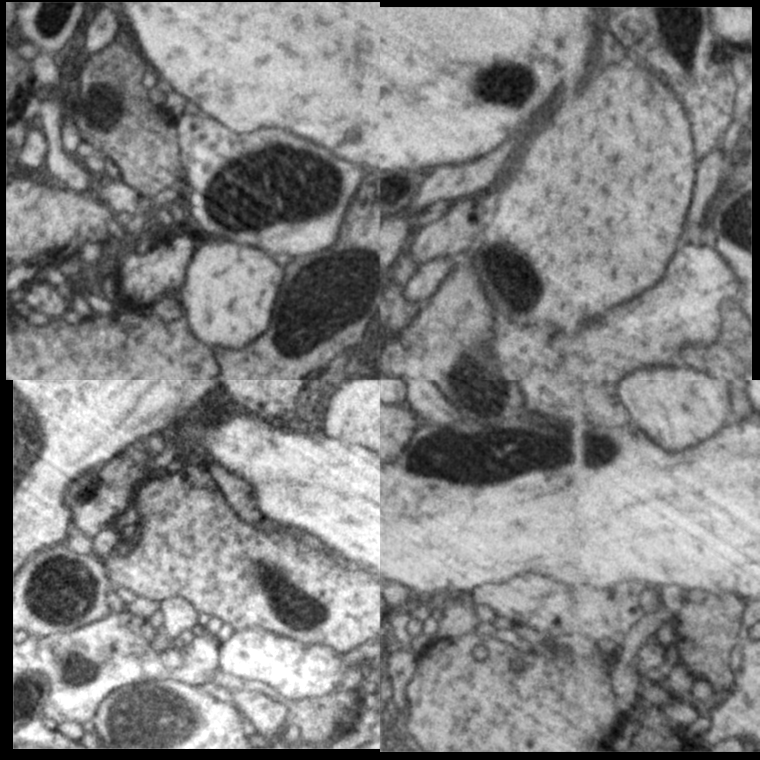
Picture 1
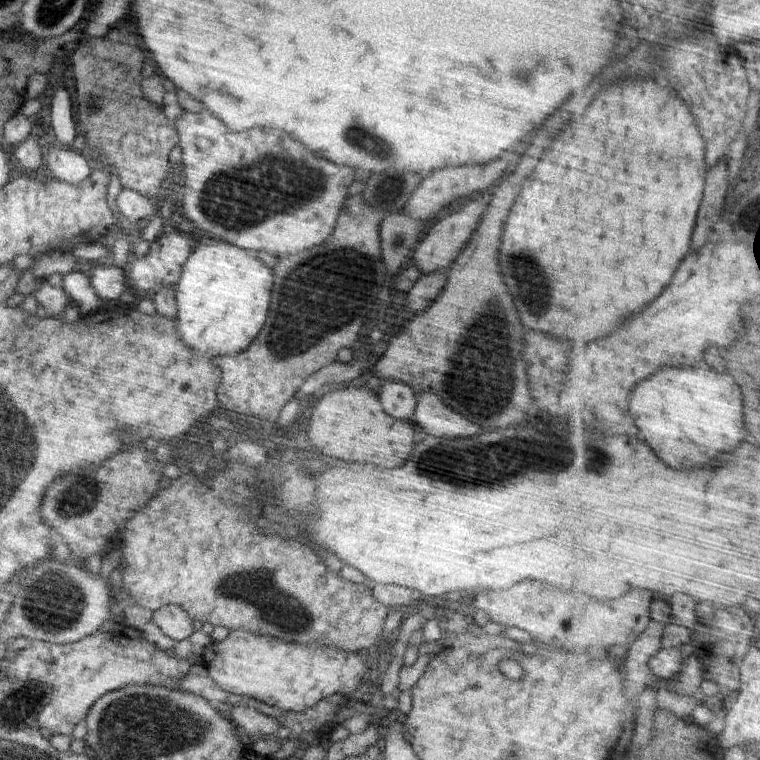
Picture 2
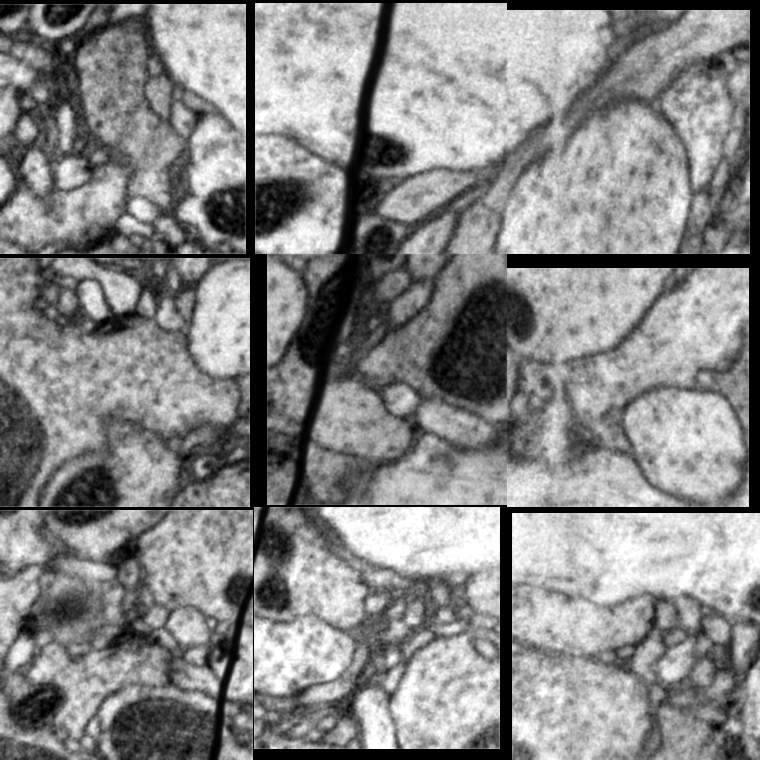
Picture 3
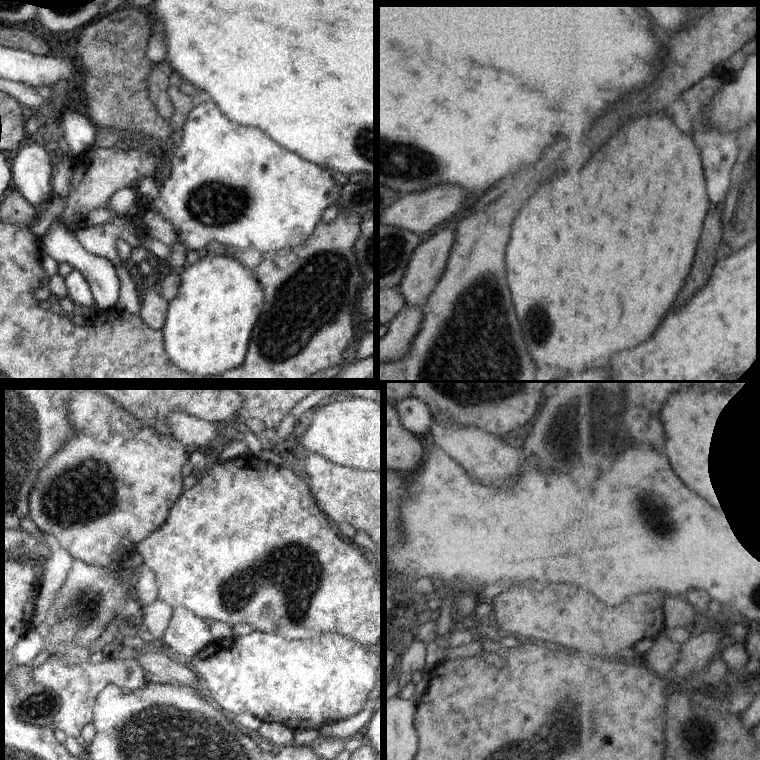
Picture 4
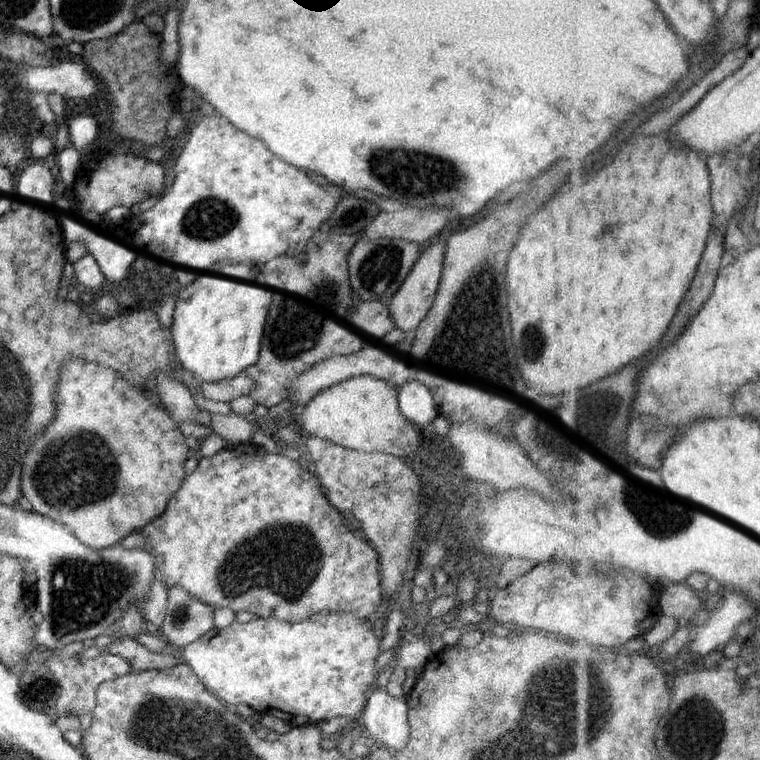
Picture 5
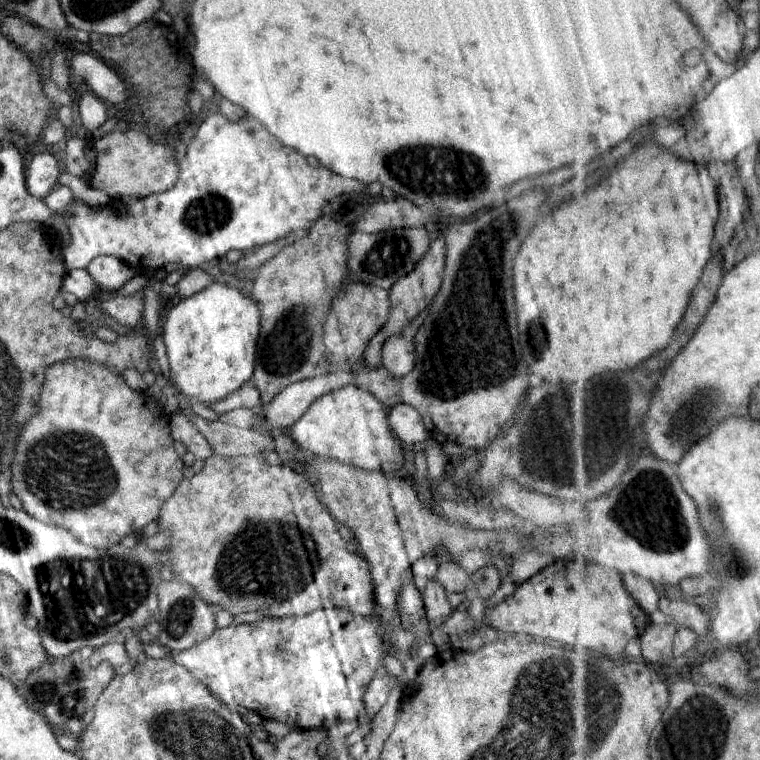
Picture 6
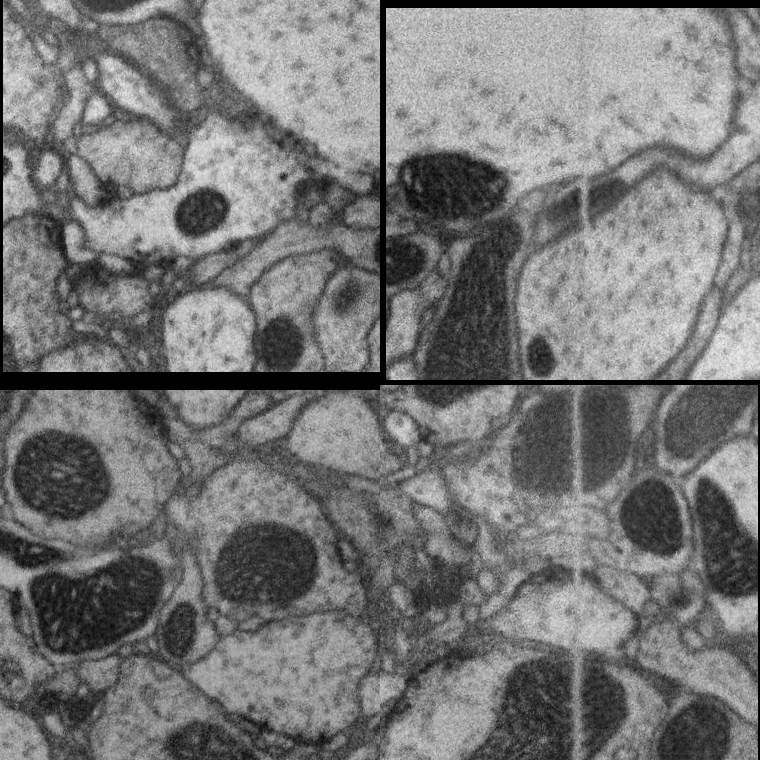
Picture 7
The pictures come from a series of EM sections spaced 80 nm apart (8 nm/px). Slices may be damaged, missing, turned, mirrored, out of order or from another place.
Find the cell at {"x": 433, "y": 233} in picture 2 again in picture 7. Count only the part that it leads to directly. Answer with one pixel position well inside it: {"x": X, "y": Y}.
{"x": 402, "y": 332}

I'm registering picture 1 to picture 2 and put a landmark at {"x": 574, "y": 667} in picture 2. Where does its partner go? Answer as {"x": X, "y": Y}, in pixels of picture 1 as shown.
{"x": 573, "y": 659}

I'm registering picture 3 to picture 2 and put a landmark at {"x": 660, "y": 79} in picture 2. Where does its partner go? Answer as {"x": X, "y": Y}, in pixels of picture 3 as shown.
{"x": 642, "y": 87}

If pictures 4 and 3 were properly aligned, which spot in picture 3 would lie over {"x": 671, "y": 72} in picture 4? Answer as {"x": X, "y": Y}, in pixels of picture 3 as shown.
{"x": 657, "y": 74}

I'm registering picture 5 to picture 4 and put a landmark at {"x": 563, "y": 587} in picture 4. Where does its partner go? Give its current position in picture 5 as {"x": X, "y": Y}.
{"x": 562, "y": 575}

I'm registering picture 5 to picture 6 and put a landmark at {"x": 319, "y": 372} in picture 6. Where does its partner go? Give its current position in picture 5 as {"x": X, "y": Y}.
{"x": 325, "y": 359}

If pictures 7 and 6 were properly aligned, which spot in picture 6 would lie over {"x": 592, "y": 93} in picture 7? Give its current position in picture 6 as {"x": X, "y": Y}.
{"x": 587, "y": 85}

